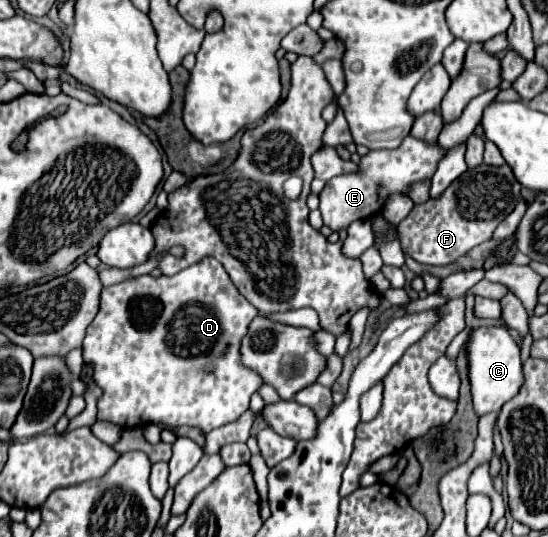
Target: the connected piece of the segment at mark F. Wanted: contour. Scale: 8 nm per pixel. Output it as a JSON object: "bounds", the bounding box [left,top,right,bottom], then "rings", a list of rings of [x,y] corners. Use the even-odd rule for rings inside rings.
{"bounds":[396,164,520,266],"rings":[[[480,164],[478,168],[466,170],[458,180],[454,180],[446,192],[424,204],[412,208],[412,212],[396,226],[402,252],[414,258],[416,262],[444,266],[456,262],[474,246],[492,238],[498,220],[502,222],[520,200],[520,184],[510,172],[510,166],[488,166]],[[494,214],[494,216],[488,216]]]}

